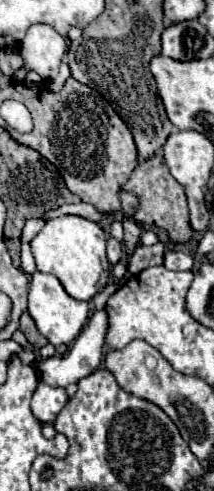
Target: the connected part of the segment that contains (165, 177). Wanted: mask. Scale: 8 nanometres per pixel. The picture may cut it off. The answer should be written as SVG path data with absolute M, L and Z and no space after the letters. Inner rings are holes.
M157 152L157 154L153 154L153 158L141 162L129 176L127 184L121 186L121 190L129 190L129 192L137 194L141 200L141 206L133 216L135 222L147 224L147 226L157 226L157 228L165 230L169 236L169 242L173 242L173 244L191 240L193 230L189 224L189 208L187 208L185 188L171 176L163 154Z

